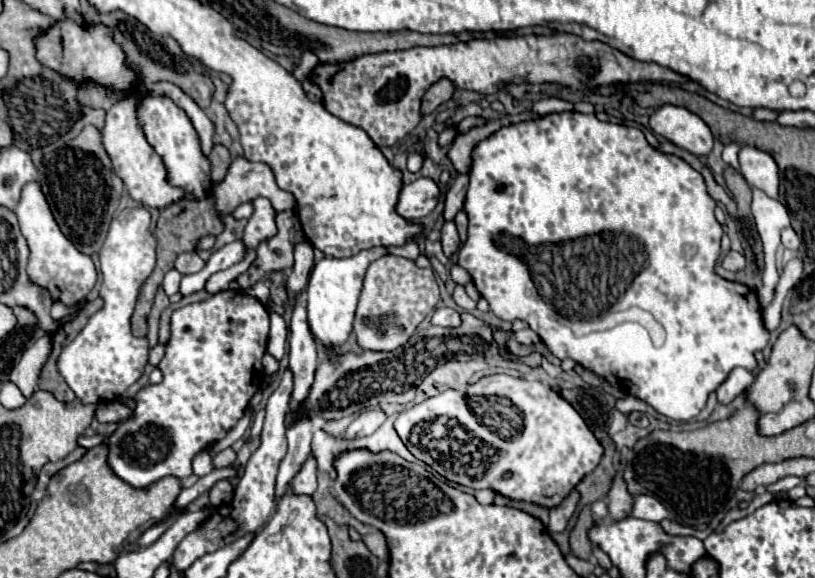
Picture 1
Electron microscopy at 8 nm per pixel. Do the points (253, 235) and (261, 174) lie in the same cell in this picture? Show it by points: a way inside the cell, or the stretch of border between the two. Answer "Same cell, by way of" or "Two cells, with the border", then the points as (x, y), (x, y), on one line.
Two cells, with the border (253, 202), (259, 196), (267, 198), (271, 202), (271, 205), (274, 208), (275, 212), (278, 212)

